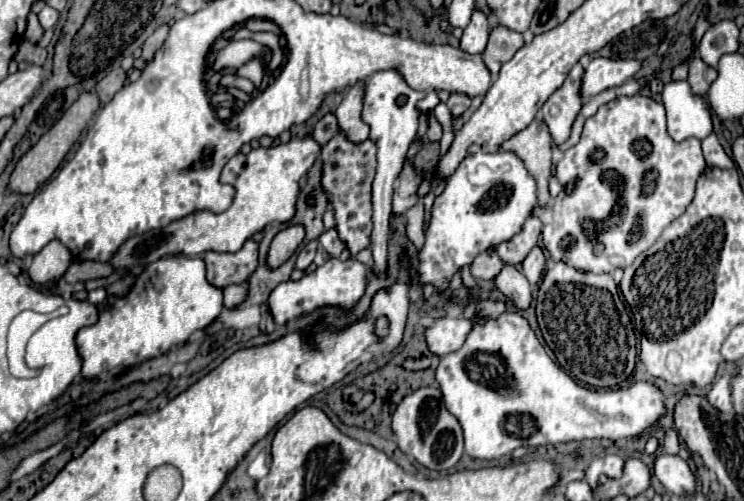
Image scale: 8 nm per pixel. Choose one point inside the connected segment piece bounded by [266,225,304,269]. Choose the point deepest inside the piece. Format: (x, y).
(286, 242)

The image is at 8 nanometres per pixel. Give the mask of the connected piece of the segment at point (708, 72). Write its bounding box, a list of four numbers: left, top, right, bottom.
[688,57,716,97]

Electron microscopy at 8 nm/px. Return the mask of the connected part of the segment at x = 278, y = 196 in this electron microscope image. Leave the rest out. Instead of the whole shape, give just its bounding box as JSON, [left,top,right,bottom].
[110,131,322,271]

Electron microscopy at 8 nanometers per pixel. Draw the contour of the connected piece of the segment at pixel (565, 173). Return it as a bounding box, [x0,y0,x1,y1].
[542,95,706,273]

